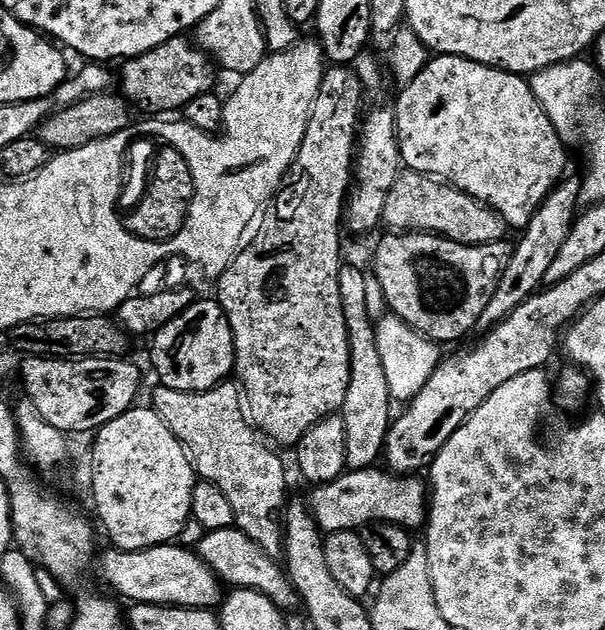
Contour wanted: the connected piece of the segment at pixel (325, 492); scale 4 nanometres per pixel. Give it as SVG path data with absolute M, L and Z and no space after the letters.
M368 469L365 471L348 470L337 481L320 483L309 498L312 515L319 523L320 531L359 531L367 523L396 523L399 527L408 529L422 528L427 522L427 509L429 506L429 487L415 475L397 475L390 470Z

